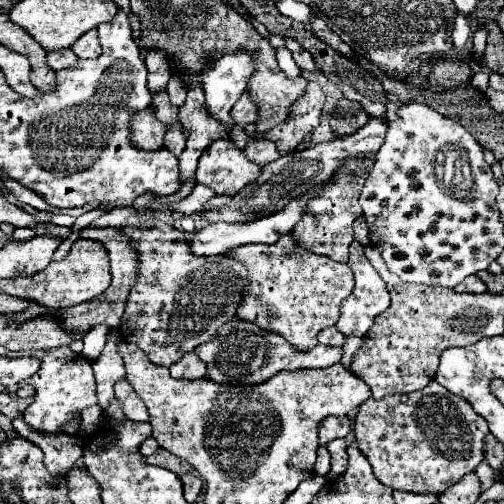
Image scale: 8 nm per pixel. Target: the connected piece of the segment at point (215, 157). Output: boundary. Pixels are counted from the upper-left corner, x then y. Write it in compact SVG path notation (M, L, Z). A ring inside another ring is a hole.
M235 126L231 131L231 139L233 142L232 140L212 142L208 146L208 150L202 154L196 169L196 182L212 188L216 194L226 194L226 196L238 194L238 190L242 190L242 186L246 186L246 184L254 182L254 178L258 178L258 172L261 171L261 166L256 162L250 162L244 154L244 149L250 140L246 130Z

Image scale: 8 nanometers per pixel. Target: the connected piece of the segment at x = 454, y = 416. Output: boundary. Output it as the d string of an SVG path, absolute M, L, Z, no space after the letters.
M432 380L426 388L410 394L394 394L382 400L368 398L354 422L354 434L358 438L358 448L370 460L374 476L392 490L406 492L432 492L442 494L448 486L460 482L468 472L474 472L476 466L484 460L484 438L488 434L488 422L474 412L474 408L460 396L450 394L444 386Z

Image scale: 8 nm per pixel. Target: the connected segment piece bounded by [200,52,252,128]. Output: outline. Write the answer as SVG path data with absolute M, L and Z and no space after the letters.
M246 52L222 56L200 74L200 82L206 92L206 106L210 114L222 120L228 128L232 126L228 114L232 106L238 102L238 98L242 96L250 74L252 74L252 60L250 54Z

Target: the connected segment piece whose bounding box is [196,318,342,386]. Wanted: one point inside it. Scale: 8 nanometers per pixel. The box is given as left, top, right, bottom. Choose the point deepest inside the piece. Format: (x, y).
(241, 353)

